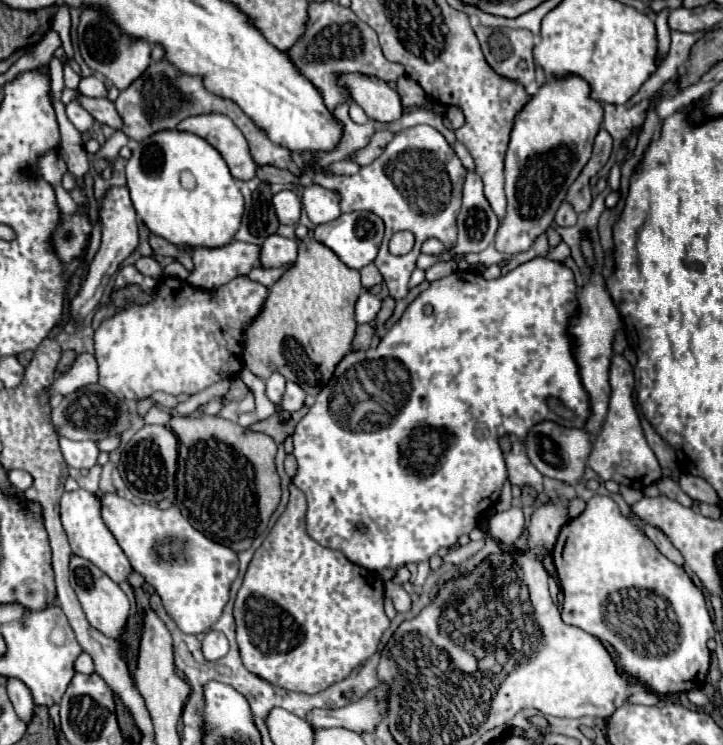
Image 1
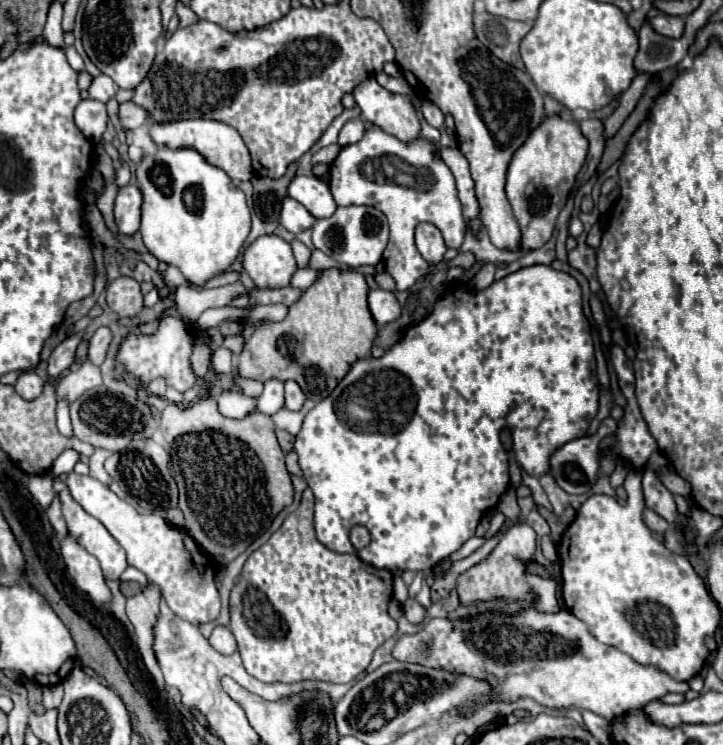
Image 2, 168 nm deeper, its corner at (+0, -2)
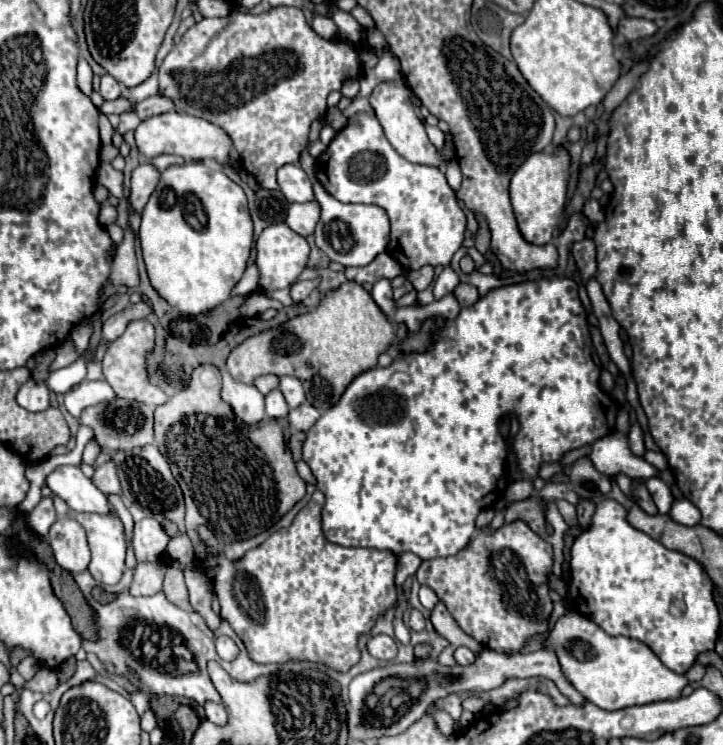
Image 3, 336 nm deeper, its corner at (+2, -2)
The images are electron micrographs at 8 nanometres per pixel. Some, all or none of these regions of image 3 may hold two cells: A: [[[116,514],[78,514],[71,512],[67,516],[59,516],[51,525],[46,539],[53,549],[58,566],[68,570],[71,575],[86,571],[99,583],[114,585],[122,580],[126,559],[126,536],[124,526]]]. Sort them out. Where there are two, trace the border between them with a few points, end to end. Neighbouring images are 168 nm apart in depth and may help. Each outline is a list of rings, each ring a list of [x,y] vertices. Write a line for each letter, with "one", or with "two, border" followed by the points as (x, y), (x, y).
A: two, border (69, 515), (84, 529), (90, 555), (88, 570)

